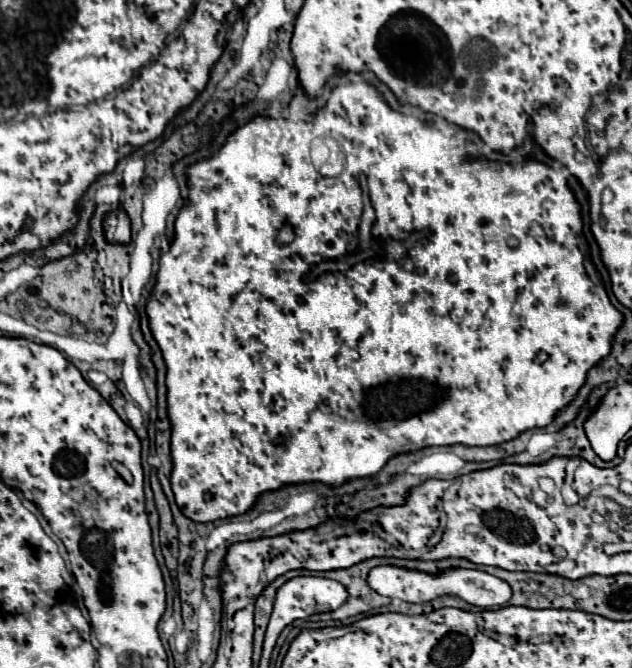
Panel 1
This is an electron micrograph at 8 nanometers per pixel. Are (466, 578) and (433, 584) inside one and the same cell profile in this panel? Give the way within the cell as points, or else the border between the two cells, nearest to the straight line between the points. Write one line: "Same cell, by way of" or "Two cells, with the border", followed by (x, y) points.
Same cell, by way of (449, 583)

